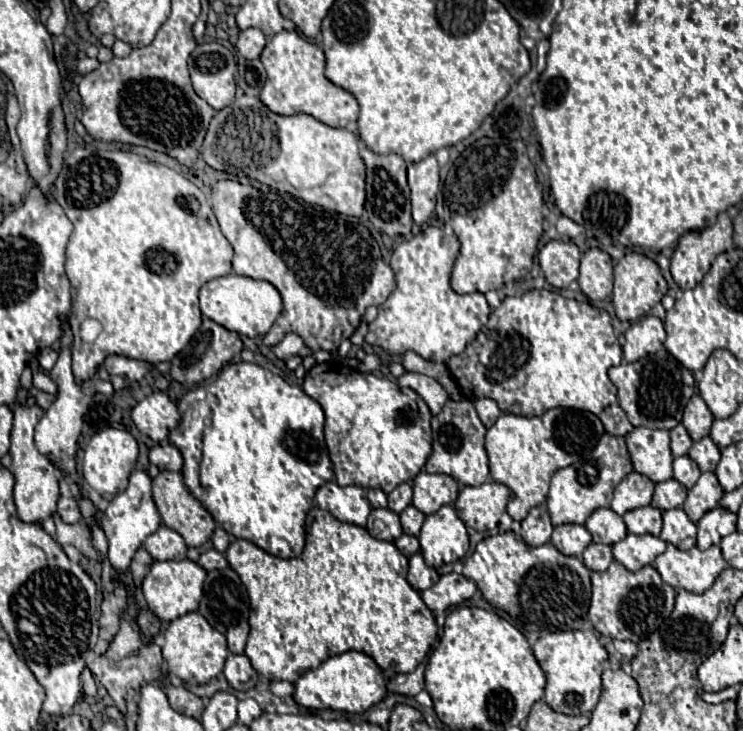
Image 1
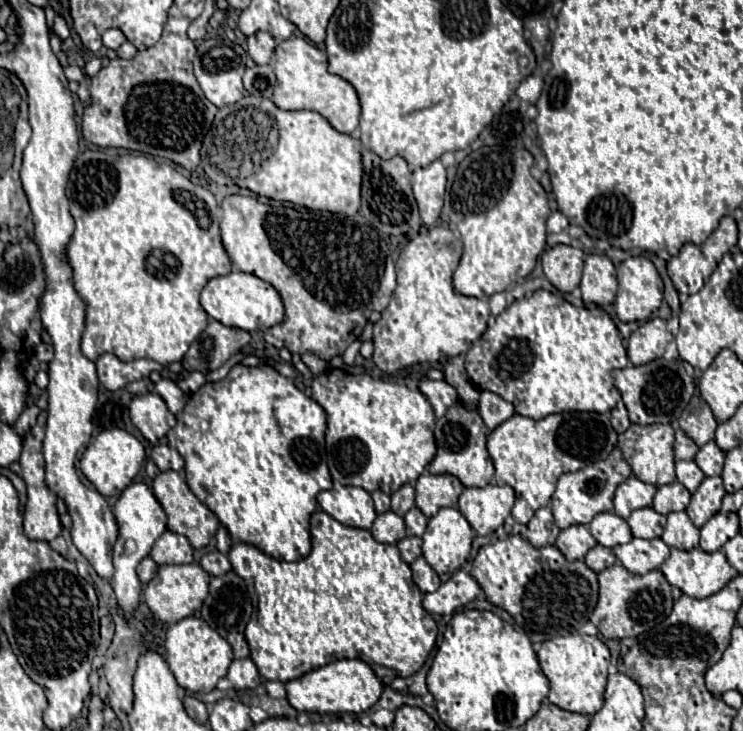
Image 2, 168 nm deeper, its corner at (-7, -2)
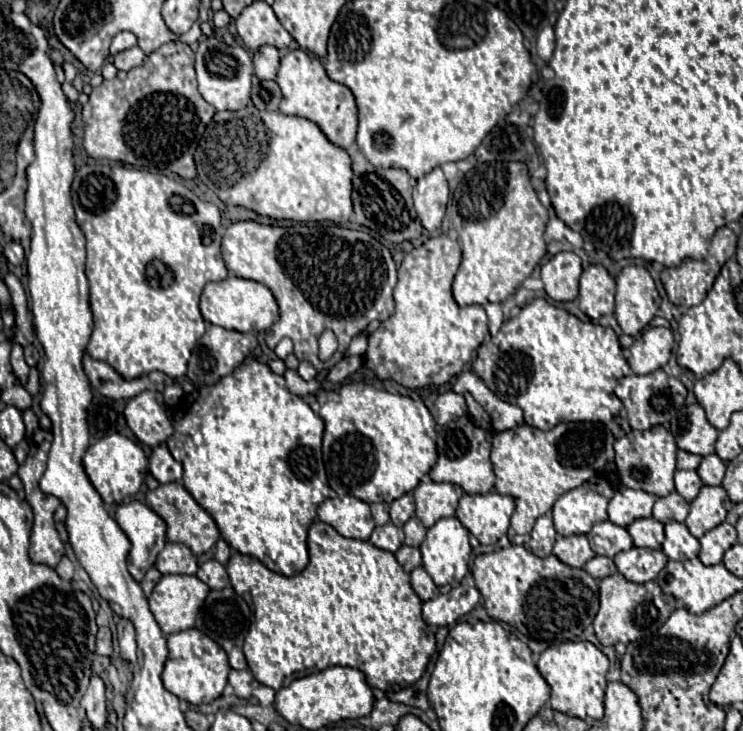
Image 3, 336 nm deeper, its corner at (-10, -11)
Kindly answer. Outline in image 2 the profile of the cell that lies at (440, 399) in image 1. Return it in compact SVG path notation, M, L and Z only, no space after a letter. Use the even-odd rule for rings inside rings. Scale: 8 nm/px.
M421 380L419 390L431 402L437 418L441 418L441 414L445 414L445 410L457 402L457 390L445 380Z

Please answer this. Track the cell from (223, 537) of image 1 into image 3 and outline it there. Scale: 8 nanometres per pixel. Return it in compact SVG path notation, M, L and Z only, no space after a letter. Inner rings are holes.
M220 539L220 541L216 543L214 559L216 559L216 561L220 561L222 565L226 565L226 563L228 563L228 559L230 559L230 547L228 547L228 543L226 543L224 539Z

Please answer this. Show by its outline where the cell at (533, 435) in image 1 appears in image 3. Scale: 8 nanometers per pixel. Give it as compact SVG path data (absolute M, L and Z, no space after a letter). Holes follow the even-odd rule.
M558 423L548 431L520 425L493 436L490 461L496 473L496 493L514 497L516 511L512 529L518 535L532 531L536 519L548 513L554 501L566 491L580 487L598 475L614 459L614 435L602 423Z

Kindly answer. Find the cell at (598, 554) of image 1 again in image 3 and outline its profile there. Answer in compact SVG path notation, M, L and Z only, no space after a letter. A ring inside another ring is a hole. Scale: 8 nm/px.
M594 557L584 565L584 571L600 581L600 579L616 573L616 565L614 565L614 561L610 557Z

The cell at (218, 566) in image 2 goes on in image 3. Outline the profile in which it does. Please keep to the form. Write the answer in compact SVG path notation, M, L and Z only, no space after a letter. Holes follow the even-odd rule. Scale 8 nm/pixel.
M210 559L210 561L202 563L202 565L198 567L196 577L198 577L200 581L204 581L210 589L224 589L224 587L230 583L228 573L226 573L226 567L224 567L222 563L218 563L216 559Z

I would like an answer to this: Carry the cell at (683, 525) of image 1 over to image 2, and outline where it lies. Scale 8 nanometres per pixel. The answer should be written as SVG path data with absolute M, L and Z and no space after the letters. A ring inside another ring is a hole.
M669 512L661 540L677 550L693 550L699 546L699 528L691 522L687 512Z

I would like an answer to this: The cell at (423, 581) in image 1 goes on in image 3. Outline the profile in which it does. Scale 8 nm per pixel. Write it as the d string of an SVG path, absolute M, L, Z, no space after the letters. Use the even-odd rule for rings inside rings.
M416 567L412 573L410 573L410 583L416 591L416 595L422 599L422 601L428 601L428 599L436 599L440 593L438 593L438 587L434 585L432 577L422 569L422 567Z

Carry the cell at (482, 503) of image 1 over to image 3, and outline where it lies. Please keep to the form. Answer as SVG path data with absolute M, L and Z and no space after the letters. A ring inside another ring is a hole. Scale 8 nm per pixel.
M490 491L486 495L468 495L460 497L456 517L460 523L482 543L492 545L510 527L510 517L514 513L514 499L510 495L500 495Z

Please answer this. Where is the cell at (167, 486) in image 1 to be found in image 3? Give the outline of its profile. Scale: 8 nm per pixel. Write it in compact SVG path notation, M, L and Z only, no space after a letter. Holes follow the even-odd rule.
M166 483L166 485L158 485L154 491L146 493L146 505L164 519L166 523L166 537L172 543L182 543L186 547L190 547L190 551L194 555L206 553L208 549L212 549L220 537L220 531L214 523L214 519L192 499L192 495L180 485L180 483Z

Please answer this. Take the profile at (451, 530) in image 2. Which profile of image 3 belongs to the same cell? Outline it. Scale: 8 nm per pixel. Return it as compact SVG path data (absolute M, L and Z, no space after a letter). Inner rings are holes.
M444 517L428 529L426 539L420 545L420 553L422 553L422 567L428 571L428 575L434 579L436 585L460 583L462 577L468 573L468 561L472 551L468 537L470 537L468 529L456 517Z

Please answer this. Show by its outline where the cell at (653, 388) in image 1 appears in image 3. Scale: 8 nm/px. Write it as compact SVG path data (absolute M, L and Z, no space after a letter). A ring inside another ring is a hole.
M654 371L648 375L628 375L618 379L616 389L614 389L616 397L624 403L626 411L628 411L628 423L632 429L648 429L652 425L662 425L668 423L670 417L684 405L686 399L686 387L682 385L682 381L678 377L668 375L666 371Z

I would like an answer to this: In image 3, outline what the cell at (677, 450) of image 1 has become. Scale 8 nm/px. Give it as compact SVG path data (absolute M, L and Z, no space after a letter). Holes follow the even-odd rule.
M678 451L678 463L676 469L698 469L702 457L700 455L692 455L688 451Z

